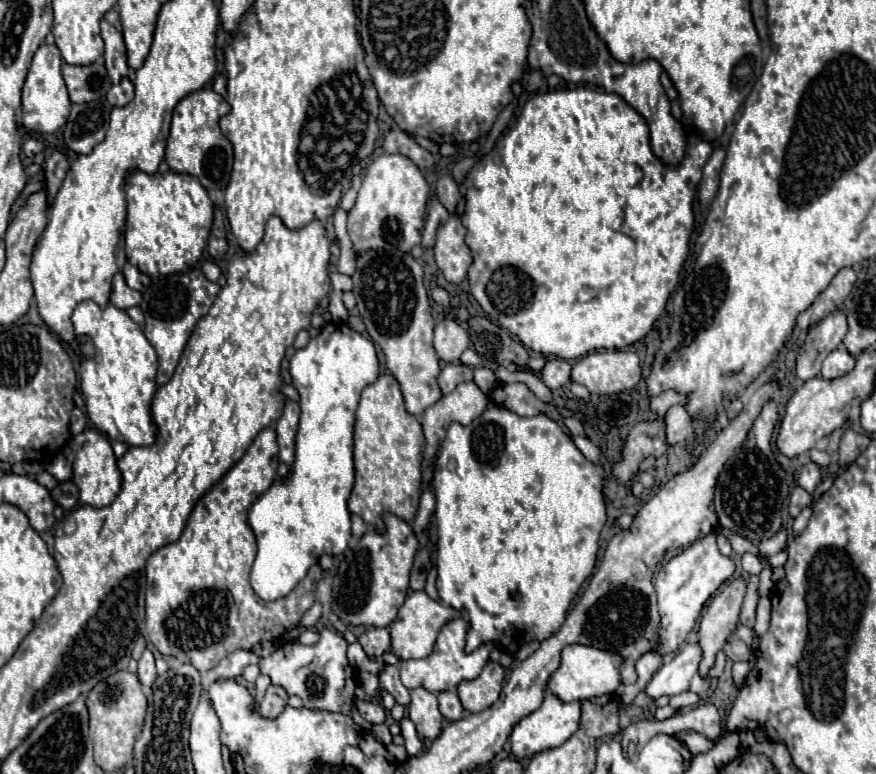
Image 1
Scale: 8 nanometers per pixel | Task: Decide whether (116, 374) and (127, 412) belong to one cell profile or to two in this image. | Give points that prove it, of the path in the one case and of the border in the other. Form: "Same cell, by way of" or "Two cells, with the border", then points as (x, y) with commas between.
Same cell, by way of (120, 384), (120, 417)

